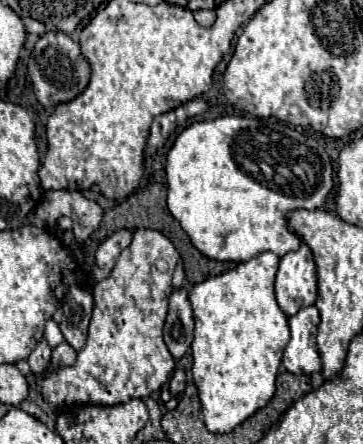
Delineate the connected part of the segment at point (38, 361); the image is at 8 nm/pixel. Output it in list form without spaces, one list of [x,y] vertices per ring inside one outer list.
[[[42,338],[36,344],[36,348],[30,352],[28,364],[30,364],[30,368],[32,368],[34,374],[42,374],[46,370],[46,366],[50,364],[50,346],[48,346],[46,338]]]

